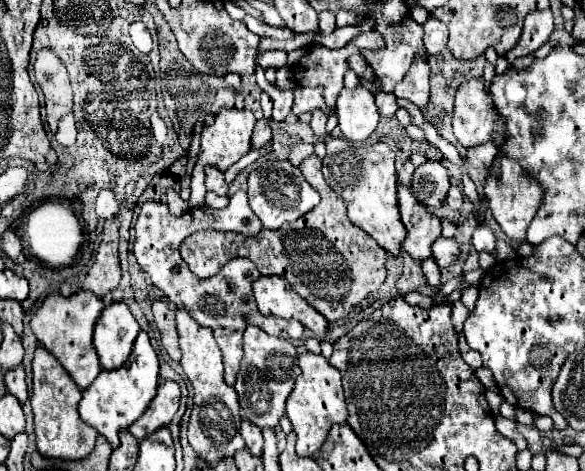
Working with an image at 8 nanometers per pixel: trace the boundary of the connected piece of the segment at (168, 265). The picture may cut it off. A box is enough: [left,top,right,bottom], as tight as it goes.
[133,190,289,386]

